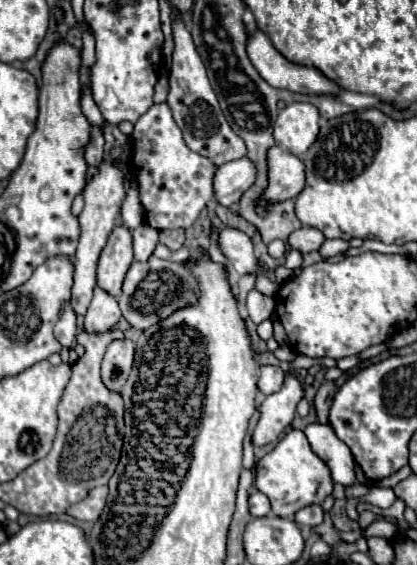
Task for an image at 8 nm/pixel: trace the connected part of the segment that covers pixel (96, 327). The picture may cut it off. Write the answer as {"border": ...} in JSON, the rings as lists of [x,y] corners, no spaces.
{"border":[[[95,287],[93,301],[85,315],[85,331],[89,333],[105,333],[121,319],[121,311],[117,299],[109,295],[105,289]]]}

